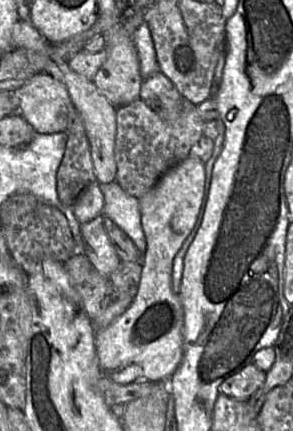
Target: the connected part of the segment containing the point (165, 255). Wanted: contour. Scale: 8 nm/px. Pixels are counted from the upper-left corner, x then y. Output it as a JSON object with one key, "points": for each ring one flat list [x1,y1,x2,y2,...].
{"points":[[189,155,165,172,147,193,138,198,147,249,141,258,143,269,137,292,130,306,110,325,95,334,95,348,100,372,115,383,167,382,182,361,184,310,178,295,172,291,172,265,176,253,196,223,204,186,205,163]]}

